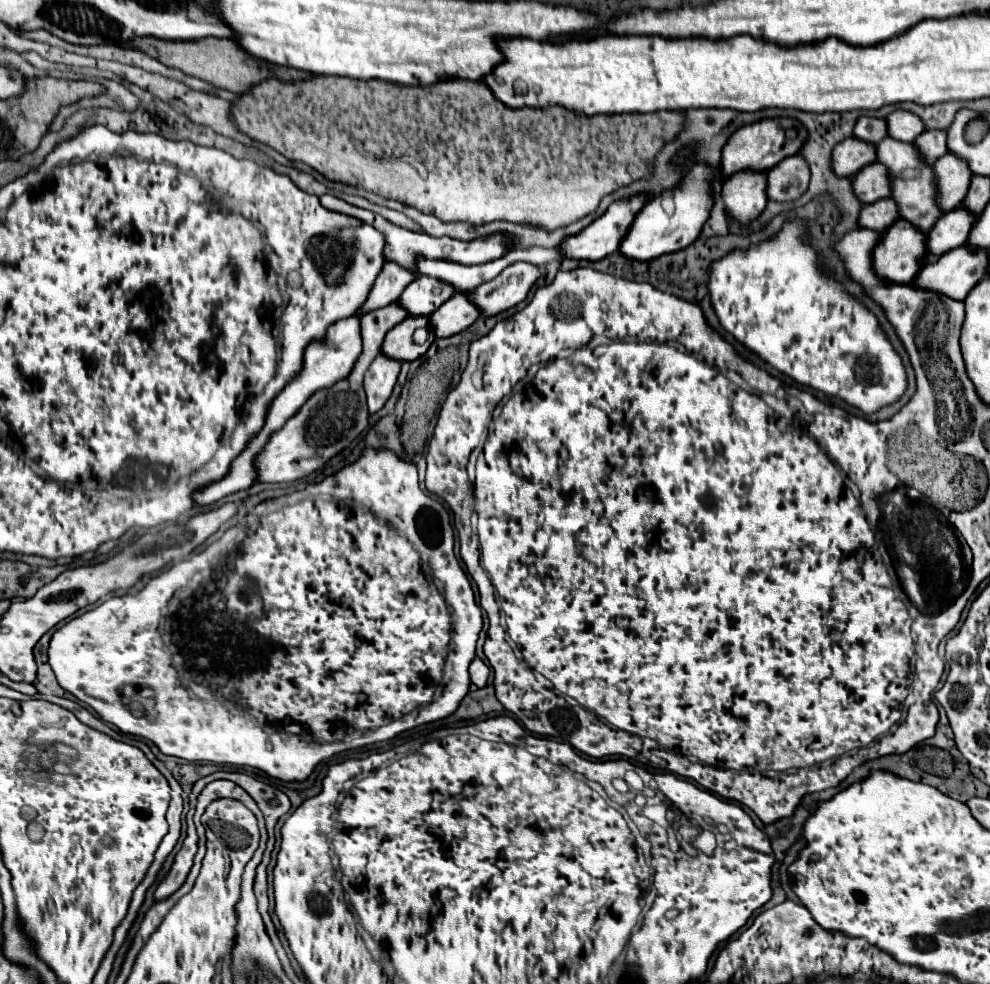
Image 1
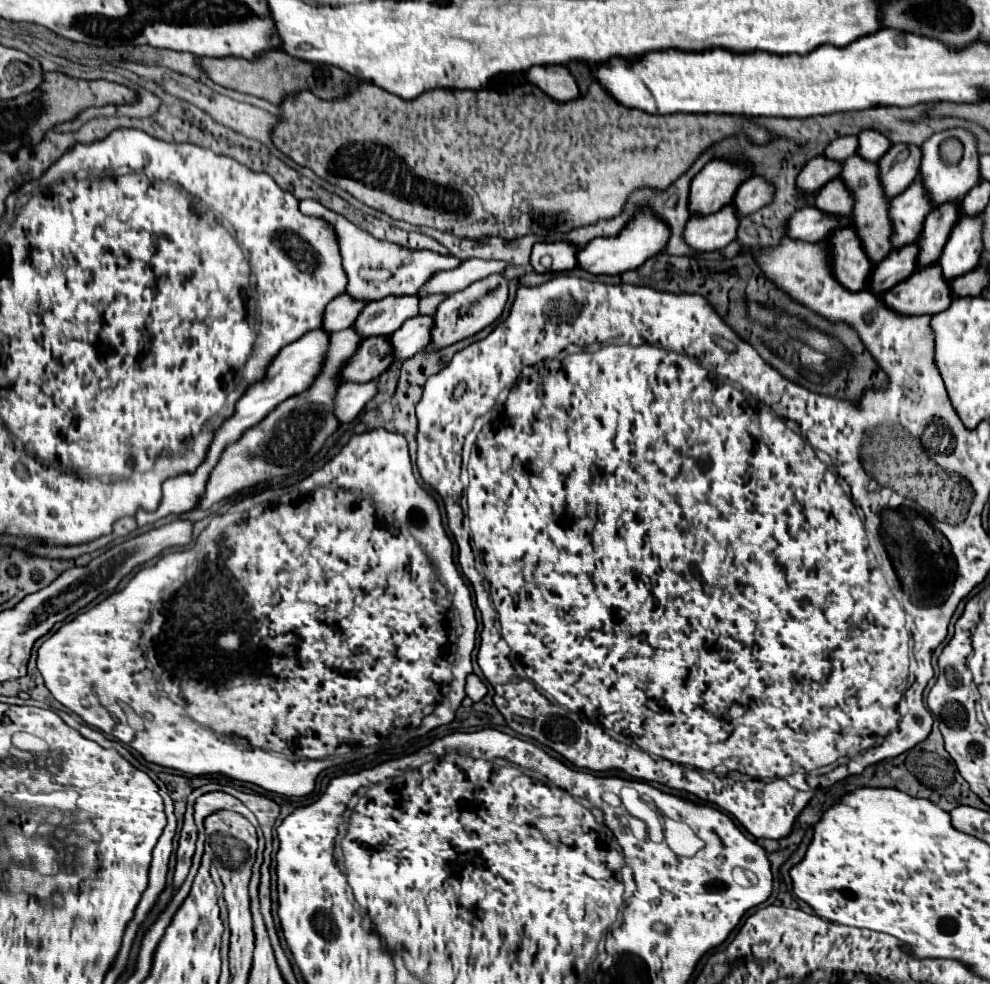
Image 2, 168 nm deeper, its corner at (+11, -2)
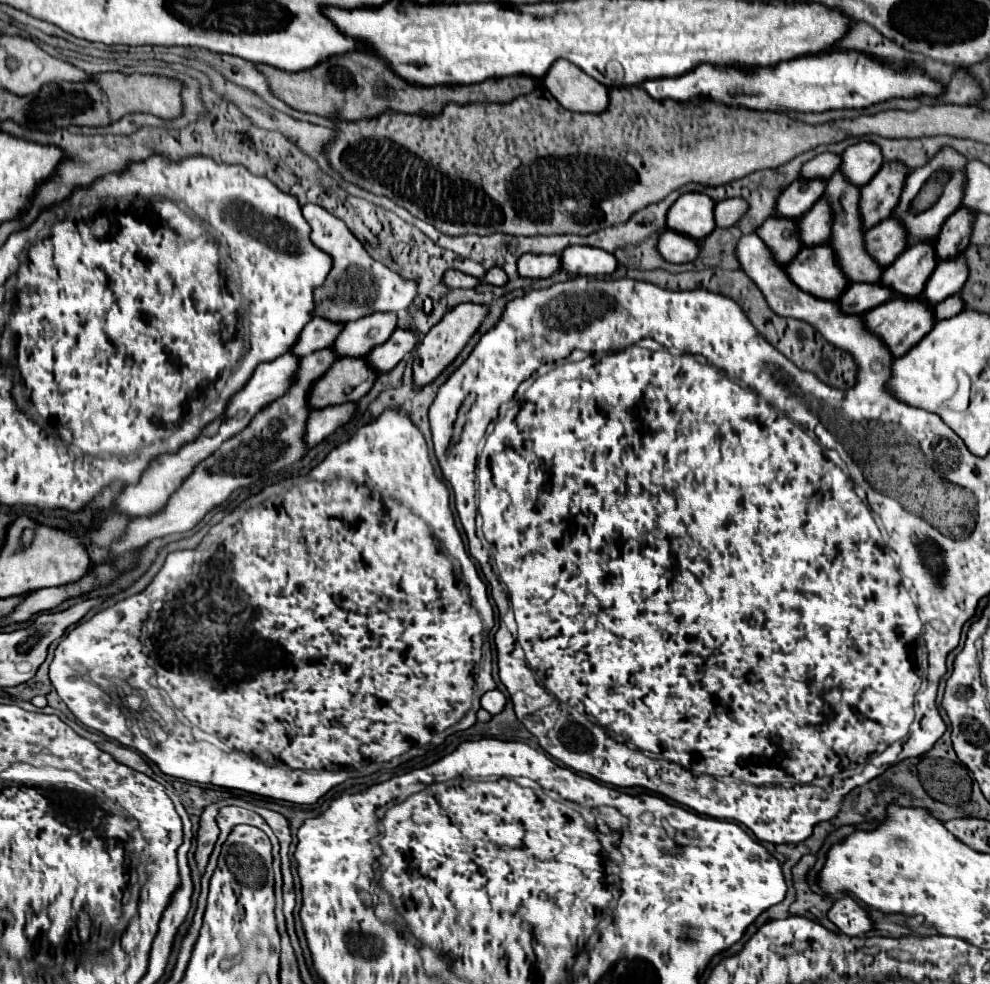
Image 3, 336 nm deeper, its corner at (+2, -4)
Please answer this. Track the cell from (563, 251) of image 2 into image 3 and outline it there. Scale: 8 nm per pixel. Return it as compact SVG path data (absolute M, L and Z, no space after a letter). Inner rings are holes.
M526 254L518 258L518 276L522 278L548 278L558 272L558 256L534 256Z

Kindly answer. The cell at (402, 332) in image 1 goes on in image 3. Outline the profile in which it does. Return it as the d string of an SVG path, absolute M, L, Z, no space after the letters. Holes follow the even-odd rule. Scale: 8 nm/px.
M362 358L336 360L308 392L308 404L312 410L358 402L374 384L376 372L368 368Z

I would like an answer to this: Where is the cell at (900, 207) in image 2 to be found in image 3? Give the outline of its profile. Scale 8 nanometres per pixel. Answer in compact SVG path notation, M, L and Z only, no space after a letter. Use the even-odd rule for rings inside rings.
M888 218L866 232L866 252L870 252L882 268L888 268L904 252L906 244L906 232L896 218Z

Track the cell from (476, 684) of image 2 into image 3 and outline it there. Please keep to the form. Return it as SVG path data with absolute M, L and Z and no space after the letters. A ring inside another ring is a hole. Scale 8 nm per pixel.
M490 690L482 696L482 708L488 710L492 716L500 714L504 710L504 704L506 704L506 698L500 690Z

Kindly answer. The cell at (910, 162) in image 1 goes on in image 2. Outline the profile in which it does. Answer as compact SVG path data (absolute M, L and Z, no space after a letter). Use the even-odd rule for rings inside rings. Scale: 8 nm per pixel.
M853 154L851 158L847 158L843 162L841 178L847 184L847 188L855 194L855 208L851 214L853 226L863 240L863 248L865 248L867 256L877 264L893 250L893 246L889 246L889 234L893 230L893 226L889 226L891 198L885 196L883 186L881 186L881 178L877 178L877 162L865 162L865 158L857 158L857 154Z

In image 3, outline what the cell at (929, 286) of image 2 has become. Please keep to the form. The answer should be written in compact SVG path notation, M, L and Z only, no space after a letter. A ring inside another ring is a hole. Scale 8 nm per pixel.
M894 296L894 300L888 300L886 304L872 308L870 312L864 312L862 322L866 324L866 328L870 328L870 332L874 332L890 348L890 354L898 358L898 356L904 356L914 344L918 344L918 340L922 340L926 332L932 330L934 316L932 316L932 306L924 304L920 298L910 300L910 298Z

